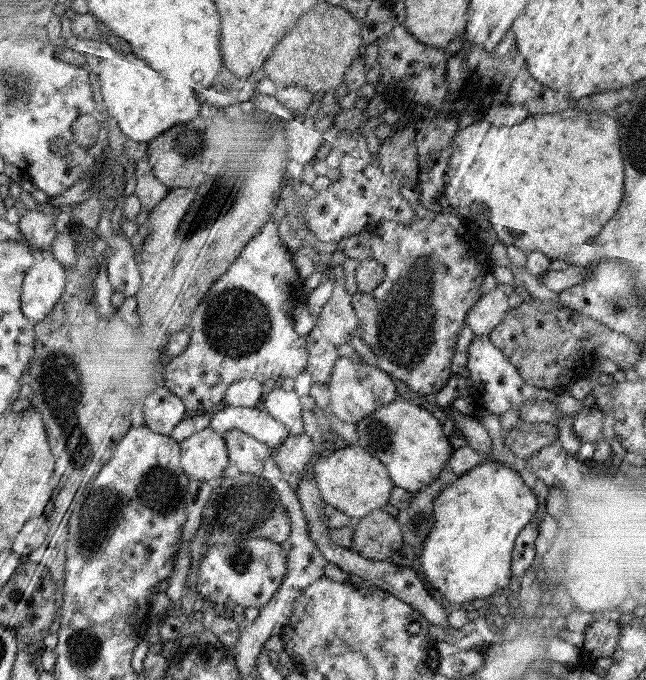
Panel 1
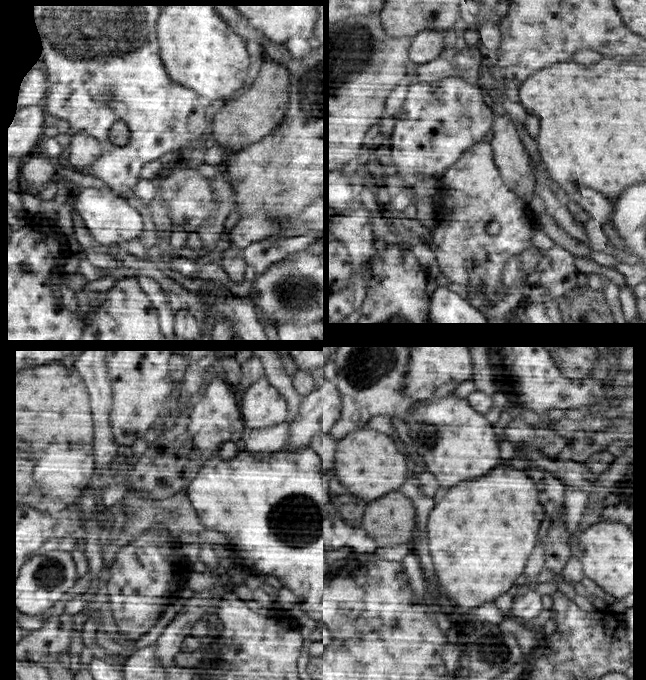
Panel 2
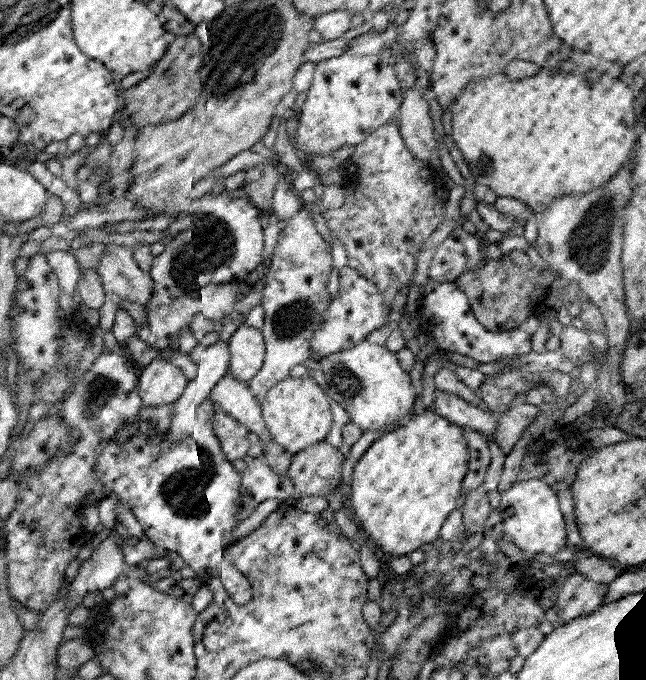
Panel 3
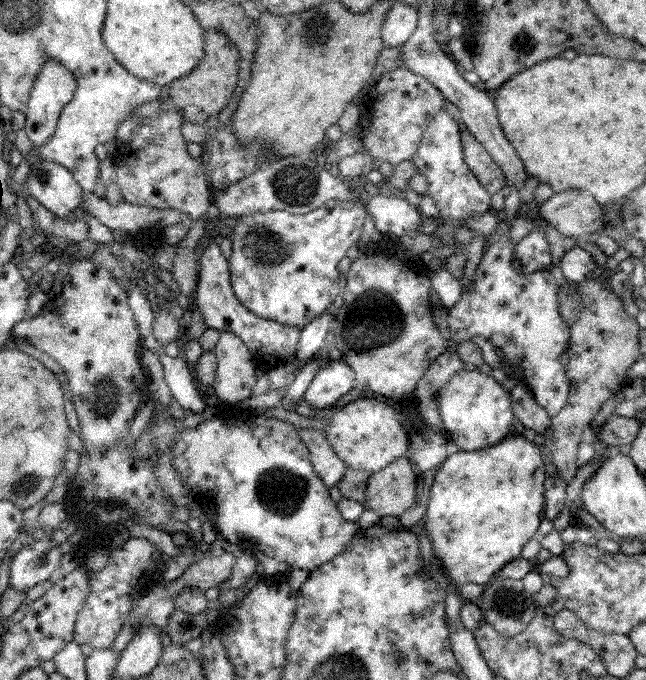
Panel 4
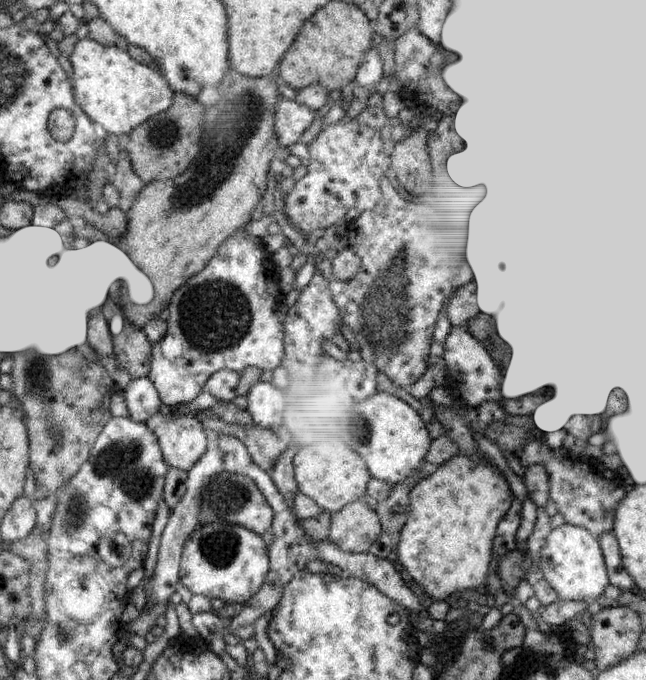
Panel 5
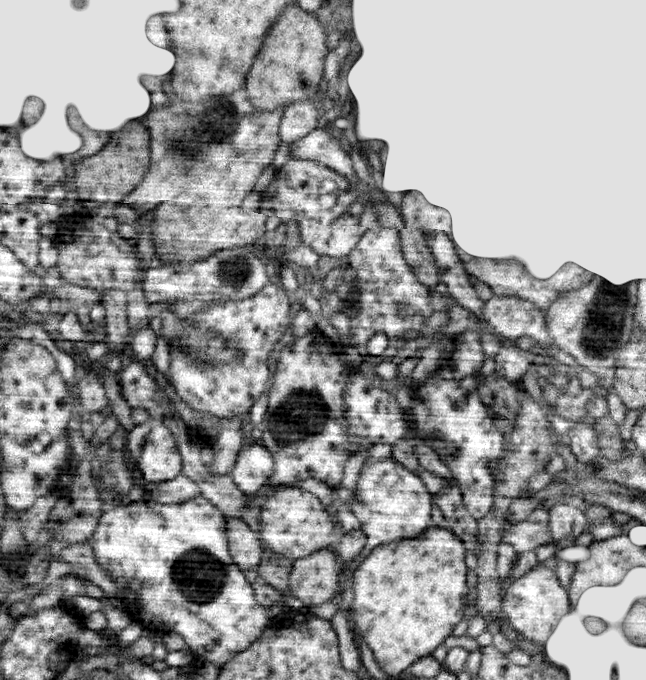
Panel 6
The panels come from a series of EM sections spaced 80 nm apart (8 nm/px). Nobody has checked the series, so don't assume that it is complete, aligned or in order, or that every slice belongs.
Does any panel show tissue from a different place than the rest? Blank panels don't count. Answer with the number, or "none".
none

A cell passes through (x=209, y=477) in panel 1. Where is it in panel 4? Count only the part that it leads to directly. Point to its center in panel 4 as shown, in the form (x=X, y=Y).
(x=235, y=380)

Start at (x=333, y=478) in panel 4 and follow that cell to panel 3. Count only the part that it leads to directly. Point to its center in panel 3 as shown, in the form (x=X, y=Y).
(x=235, y=438)

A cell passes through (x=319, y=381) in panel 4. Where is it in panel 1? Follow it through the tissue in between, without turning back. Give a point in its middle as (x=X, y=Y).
(x=286, y=406)

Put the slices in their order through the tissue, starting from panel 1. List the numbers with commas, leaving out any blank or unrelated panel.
1, 5, 3, 2, 6, 4

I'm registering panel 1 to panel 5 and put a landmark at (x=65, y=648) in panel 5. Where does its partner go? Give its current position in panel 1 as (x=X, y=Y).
(x=87, y=656)

